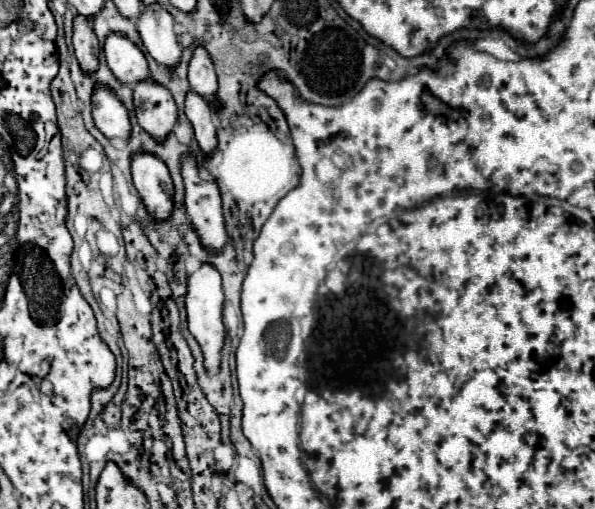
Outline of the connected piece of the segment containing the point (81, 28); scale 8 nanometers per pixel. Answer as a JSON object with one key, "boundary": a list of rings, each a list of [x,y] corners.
{"boundary":[[[75,16],[75,26],[73,26],[73,46],[75,46],[75,56],[79,60],[81,72],[91,76],[99,68],[99,42],[97,36],[93,34],[89,20]]]}

